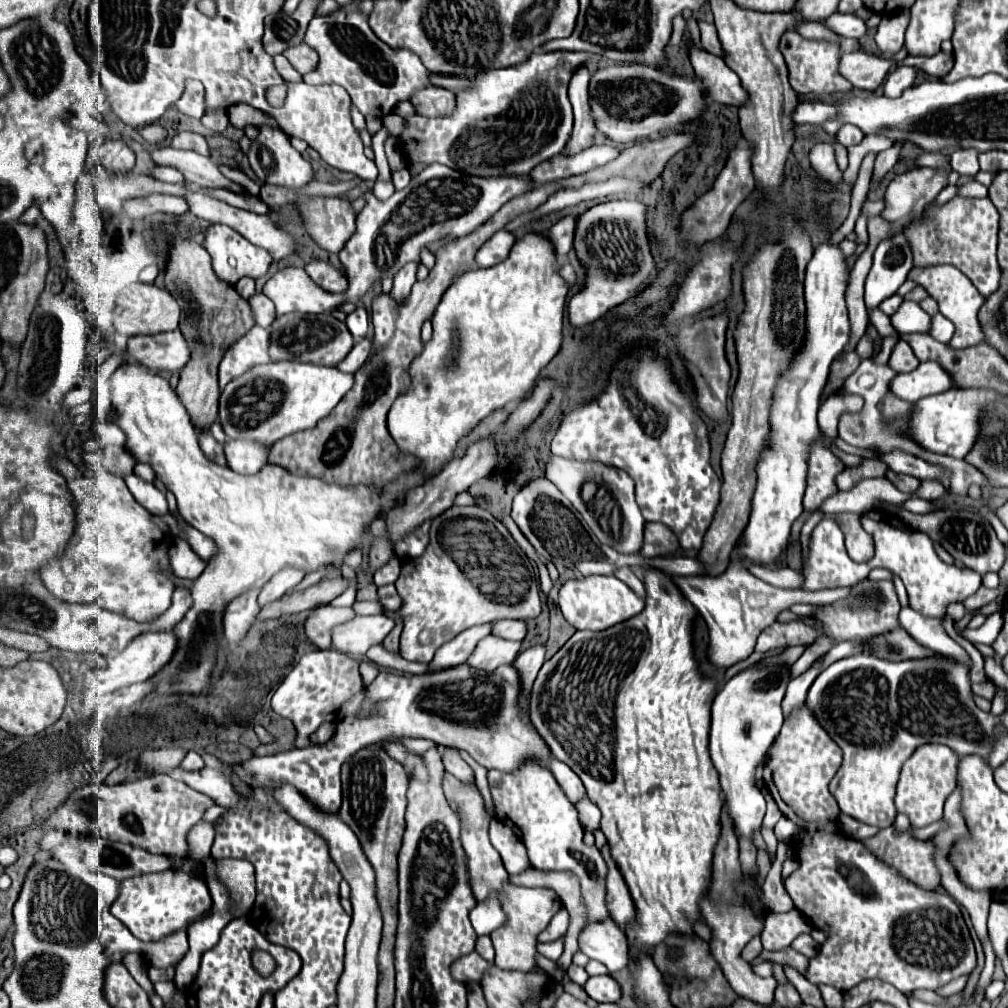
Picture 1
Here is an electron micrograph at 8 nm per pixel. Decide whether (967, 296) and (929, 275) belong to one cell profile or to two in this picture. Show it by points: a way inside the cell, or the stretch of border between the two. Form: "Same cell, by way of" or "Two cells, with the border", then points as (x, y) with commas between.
Same cell, by way of (949, 281)

